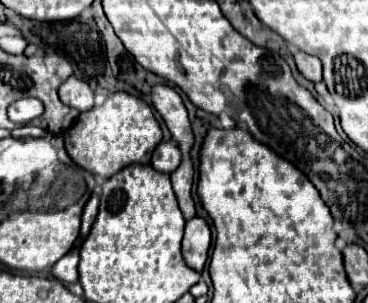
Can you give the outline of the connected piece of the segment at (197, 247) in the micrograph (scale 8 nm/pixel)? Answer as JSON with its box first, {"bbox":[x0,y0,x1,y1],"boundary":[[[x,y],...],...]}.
{"bbox":[182,217,210,271],"boundary":[[[192,217],[186,221],[184,239],[182,239],[182,255],[184,261],[196,269],[202,271],[210,249],[210,227],[202,217]]]}

